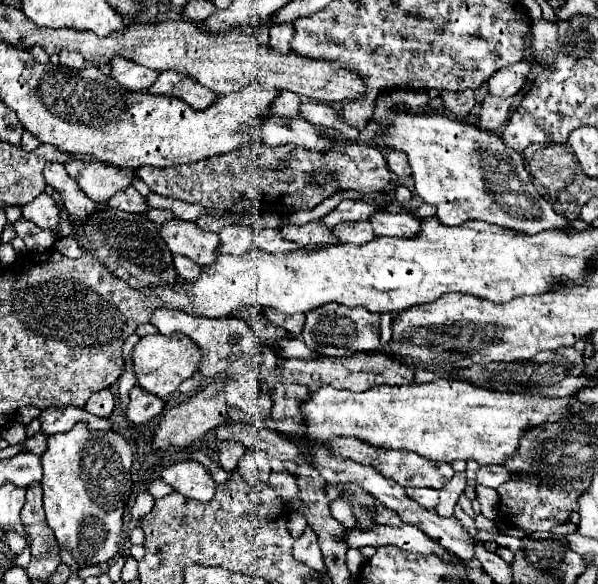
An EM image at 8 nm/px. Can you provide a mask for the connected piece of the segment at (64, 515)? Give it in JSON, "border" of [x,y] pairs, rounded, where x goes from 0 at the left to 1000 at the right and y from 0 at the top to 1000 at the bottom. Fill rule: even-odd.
{"border":[[[125,729],[109,743],[82,747],[82,767],[69,781],[72,788],[72,863],[79,880],[79,901],[89,908],[95,932],[112,938],[129,966],[162,969],[182,962],[199,942],[206,925],[206,877],[216,856],[216,801],[222,777],[216,760],[196,740],[152,740],[145,729]]]}

